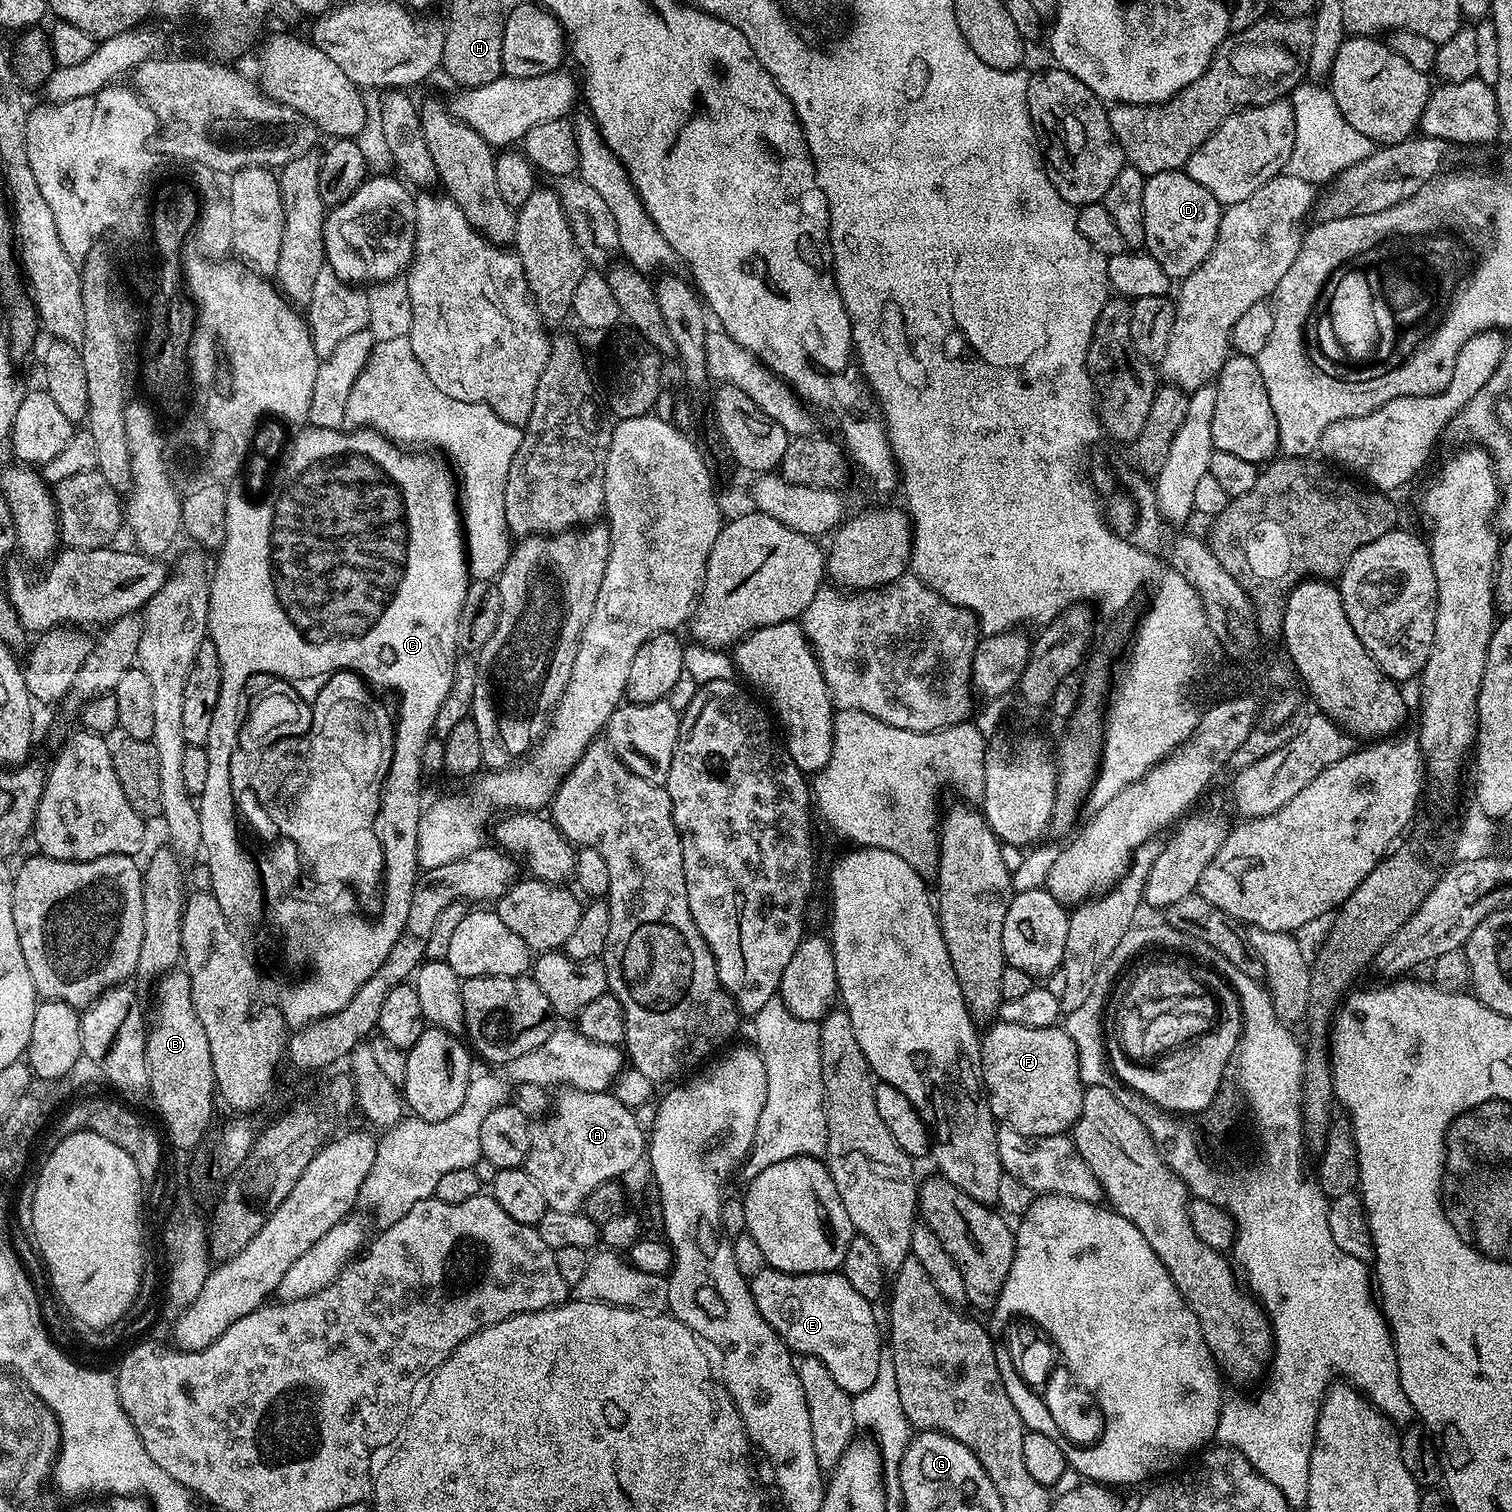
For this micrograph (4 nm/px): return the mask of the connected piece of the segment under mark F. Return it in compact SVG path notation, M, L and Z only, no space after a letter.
M993 1023L994 1026L987 1033L983 1033L980 1041L980 1066L979 1073L982 1077L982 1087L988 1098L988 1105L993 1116L1001 1125L1016 1128L1018 1134L1023 1136L1059 1136L1067 1133L1075 1124L1076 1119L1080 1117L1082 1110L1082 1098L1084 1097L1085 1084L1079 1078L1079 1058L1078 1050L1074 1042L1071 1041L1070 1035L1064 1032L1063 1027L1053 1026L1051 1028L1035 1028L1034 1026L1014 1026L1013 1024Z

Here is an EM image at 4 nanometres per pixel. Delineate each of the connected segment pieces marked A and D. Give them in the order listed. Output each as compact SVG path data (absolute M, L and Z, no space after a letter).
M565 1087L557 1096L550 1111L537 1119L529 1127L530 1150L526 1154L523 1167L534 1178L542 1198L546 1198L549 1208L578 1212L584 1207L586 1198L602 1182L616 1180L623 1172L628 1172L646 1156L646 1132L640 1129L640 1120L635 1111L627 1108L618 1098L607 1092L583 1092L578 1088Z
M1162 170L1144 181L1142 214L1144 215L1144 248L1162 266L1169 281L1183 282L1214 250L1222 206L1206 186L1198 186L1187 171Z

